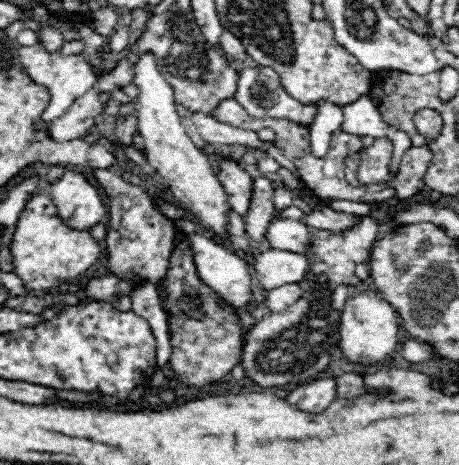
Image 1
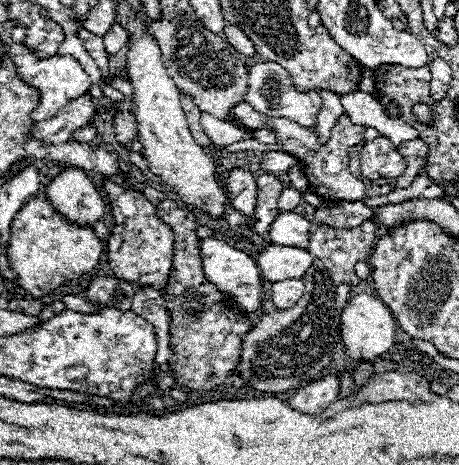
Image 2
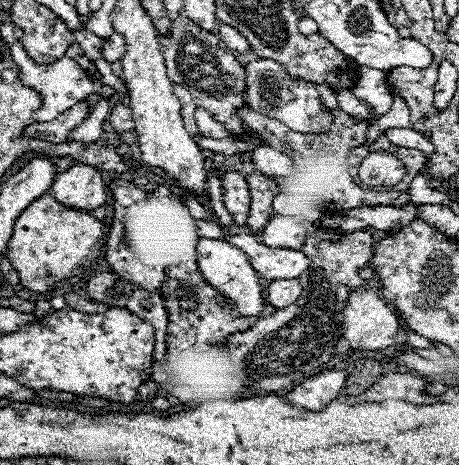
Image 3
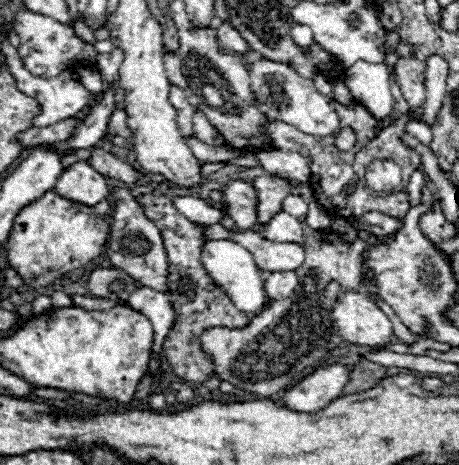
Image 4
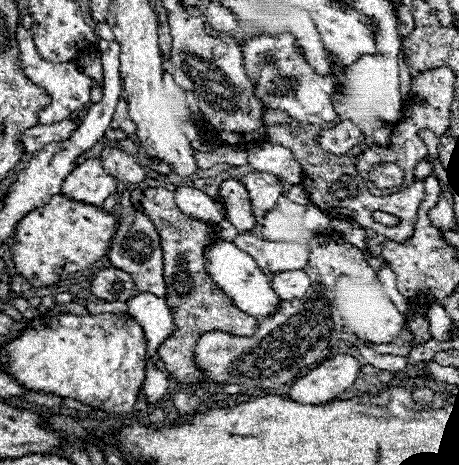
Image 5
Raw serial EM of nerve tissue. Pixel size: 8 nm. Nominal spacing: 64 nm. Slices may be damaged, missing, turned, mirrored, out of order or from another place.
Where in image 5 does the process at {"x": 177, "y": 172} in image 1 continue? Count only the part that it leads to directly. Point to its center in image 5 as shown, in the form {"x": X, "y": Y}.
{"x": 133, "y": 24}

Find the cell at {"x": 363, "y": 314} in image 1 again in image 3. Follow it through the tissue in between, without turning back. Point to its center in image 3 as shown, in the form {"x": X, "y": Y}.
{"x": 369, "y": 326}

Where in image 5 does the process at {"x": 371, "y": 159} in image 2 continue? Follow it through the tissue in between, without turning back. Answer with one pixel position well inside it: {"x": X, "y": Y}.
{"x": 385, "y": 176}

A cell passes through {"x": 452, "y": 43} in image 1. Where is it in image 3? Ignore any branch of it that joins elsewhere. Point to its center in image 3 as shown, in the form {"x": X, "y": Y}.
{"x": 457, "y": 32}

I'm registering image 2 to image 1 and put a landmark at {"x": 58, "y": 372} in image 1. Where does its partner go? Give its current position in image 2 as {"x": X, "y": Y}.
{"x": 59, "y": 372}

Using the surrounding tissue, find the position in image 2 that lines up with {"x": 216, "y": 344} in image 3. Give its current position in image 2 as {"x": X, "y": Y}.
{"x": 218, "y": 345}

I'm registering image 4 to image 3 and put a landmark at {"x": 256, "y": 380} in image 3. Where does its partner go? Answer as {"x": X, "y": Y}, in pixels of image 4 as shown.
{"x": 250, "y": 381}

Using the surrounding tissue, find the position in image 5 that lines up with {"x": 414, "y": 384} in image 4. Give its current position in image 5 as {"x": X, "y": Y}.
{"x": 409, "y": 393}

